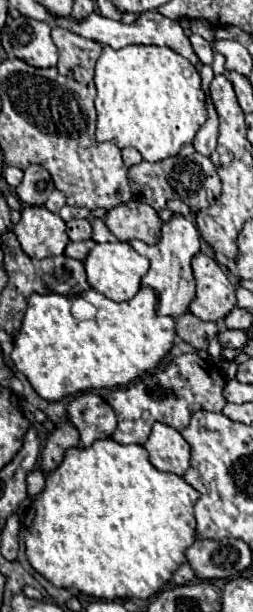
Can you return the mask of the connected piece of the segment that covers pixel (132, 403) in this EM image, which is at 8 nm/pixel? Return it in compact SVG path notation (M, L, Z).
M182 354L174 358L166 370L144 374L128 386L114 388L106 396L106 402L118 416L118 428L112 440L116 440L118 444L144 444L154 422L162 422L176 430L182 430L188 426L188 420L196 410L222 412L226 404L226 398L222 394L224 386L226 378L220 376L220 372L210 366L210 362L202 360L198 354Z

